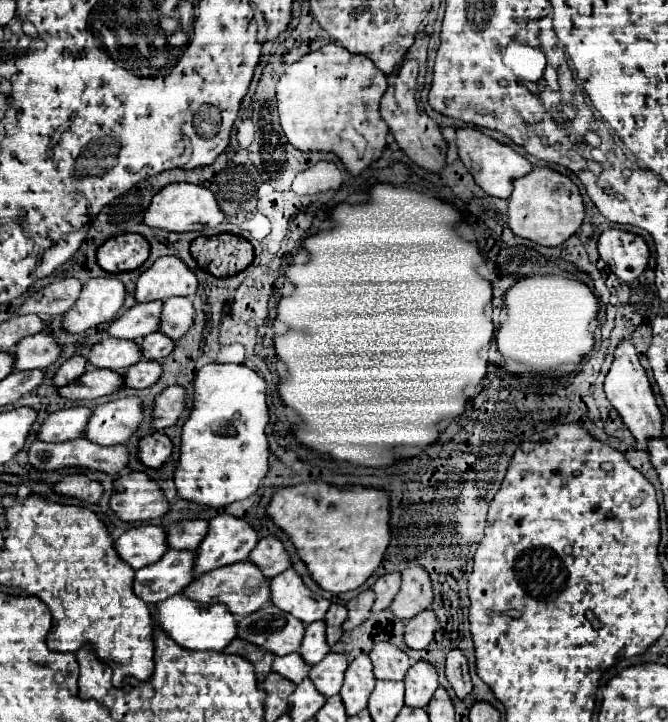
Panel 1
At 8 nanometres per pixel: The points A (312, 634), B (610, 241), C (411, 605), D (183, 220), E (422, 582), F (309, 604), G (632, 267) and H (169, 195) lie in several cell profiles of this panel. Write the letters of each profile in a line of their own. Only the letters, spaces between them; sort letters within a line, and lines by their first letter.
A
B G
C E
D H
F

